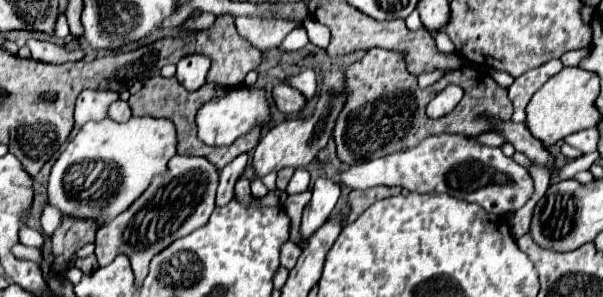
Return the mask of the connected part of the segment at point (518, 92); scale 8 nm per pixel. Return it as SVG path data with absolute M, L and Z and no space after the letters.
M550 60L544 66L528 70L526 74L522 74L514 80L514 84L508 88L510 90L510 102L514 104L514 114L512 114L514 122L524 122L524 106L530 102L530 96L536 90L540 90L540 86L548 78L558 74L560 70L562 70L562 62L560 60Z

